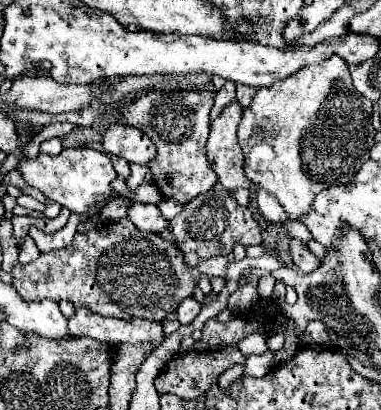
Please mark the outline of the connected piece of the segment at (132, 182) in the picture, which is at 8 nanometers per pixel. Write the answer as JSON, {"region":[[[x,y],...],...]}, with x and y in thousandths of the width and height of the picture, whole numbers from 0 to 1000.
{"region":[[[344,398],[339,407],[344,407],[344,427],[339,427],[339,437],[333,437],[333,456],[339,456],[344,466],[360,461],[370,446],[396,441],[396,422],[391,422],[386,407],[375,407],[375,402],[354,402],[354,398]]]}

